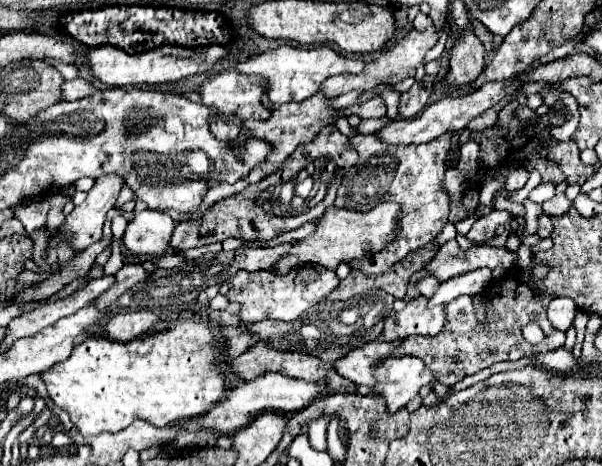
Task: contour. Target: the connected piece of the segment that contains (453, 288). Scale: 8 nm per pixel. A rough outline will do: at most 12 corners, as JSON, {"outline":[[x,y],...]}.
{"outline":[[488,267],[448,279],[430,297],[430,305],[460,295],[484,293]]}

